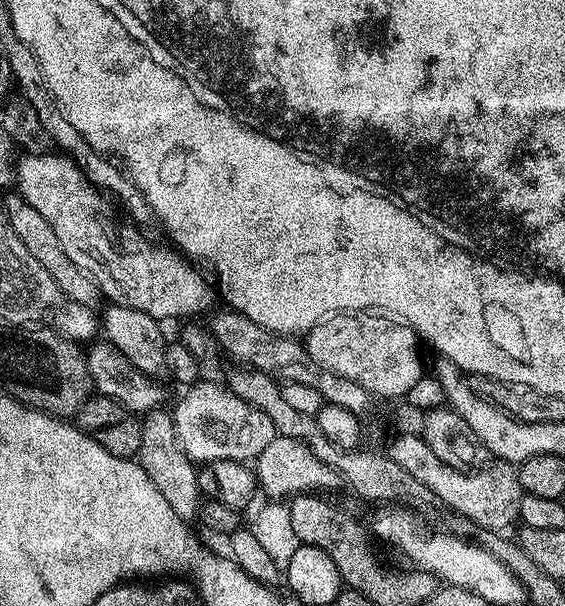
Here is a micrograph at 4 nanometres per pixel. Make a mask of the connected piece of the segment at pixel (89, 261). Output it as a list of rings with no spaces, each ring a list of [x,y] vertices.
[[[54,150],[23,155],[16,164],[16,188],[26,199],[28,206],[34,207],[48,221],[48,226],[52,226],[60,246],[64,246],[64,254],[68,254],[68,258],[72,258],[76,266],[80,266],[83,272],[87,272],[98,283],[98,291],[110,304],[128,306],[132,310],[144,310],[144,314],[155,316],[160,322],[167,322],[166,320],[172,319],[173,316],[194,318],[197,317],[194,316],[197,312],[209,313],[215,307],[213,304],[216,292],[211,281],[209,284],[181,251],[173,247],[161,248],[160,245],[145,240],[132,225],[121,224],[120,221],[102,213],[106,208],[105,202],[102,201],[103,193],[70,156]]]

